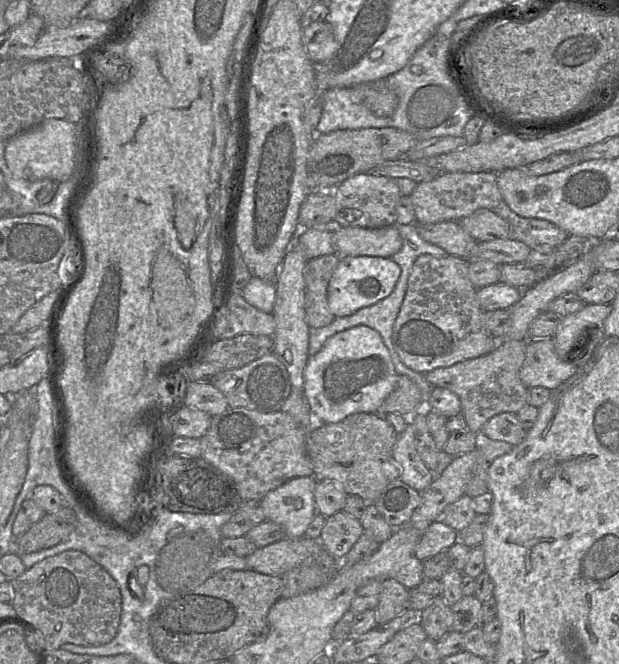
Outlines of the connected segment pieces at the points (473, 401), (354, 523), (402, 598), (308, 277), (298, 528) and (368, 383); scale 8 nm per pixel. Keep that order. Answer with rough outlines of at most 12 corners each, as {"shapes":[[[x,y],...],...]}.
{"shapes":[[[528,341],[425,377],[459,397],[467,429],[480,434],[503,412],[528,405],[520,379]],[[342,510],[326,518],[320,543],[344,559],[363,533]],[[395,578],[382,580],[377,623],[409,608],[410,590]],[[341,256],[308,260],[304,268],[306,321],[329,325],[335,316],[327,289]],[[314,477],[293,478],[261,500],[288,539],[318,513]],[[366,325],[309,357],[316,423],[377,413],[398,376]]]}

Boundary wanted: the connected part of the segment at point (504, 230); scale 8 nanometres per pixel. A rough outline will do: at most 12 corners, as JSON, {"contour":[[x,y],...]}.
{"contour":[[479,209],[458,221],[477,242],[509,238],[508,223]]}

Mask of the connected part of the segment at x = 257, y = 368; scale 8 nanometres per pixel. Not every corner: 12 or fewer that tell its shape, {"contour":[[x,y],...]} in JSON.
{"contour":[[274,352],[213,385],[229,407],[280,411],[290,376]]}

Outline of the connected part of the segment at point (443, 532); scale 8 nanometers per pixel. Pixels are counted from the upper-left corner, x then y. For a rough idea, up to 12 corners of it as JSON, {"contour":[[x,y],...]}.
{"contour":[[442,519],[423,533],[415,557],[424,562],[447,551],[458,532]]}

